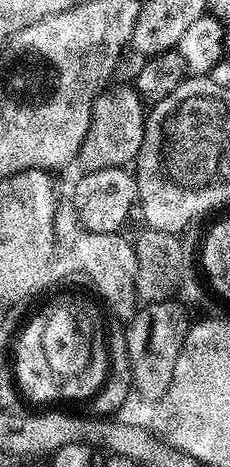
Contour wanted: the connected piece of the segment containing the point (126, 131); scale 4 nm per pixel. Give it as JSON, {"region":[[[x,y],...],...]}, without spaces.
{"region":[[[117,83],[103,90],[95,99],[89,130],[81,144],[79,157],[82,162],[85,160],[84,168],[123,169],[132,166],[143,143],[146,116],[143,98],[132,84]]]}

